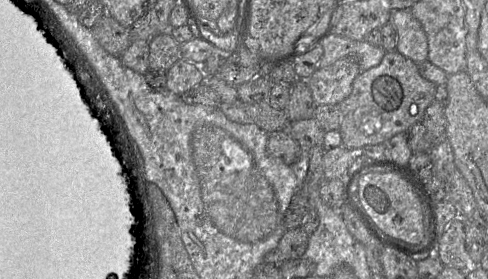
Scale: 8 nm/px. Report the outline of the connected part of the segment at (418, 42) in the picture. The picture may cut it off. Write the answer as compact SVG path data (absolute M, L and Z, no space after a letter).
M392 10L391 24L397 32L396 51L415 64L427 61L427 36L421 23L410 10Z

